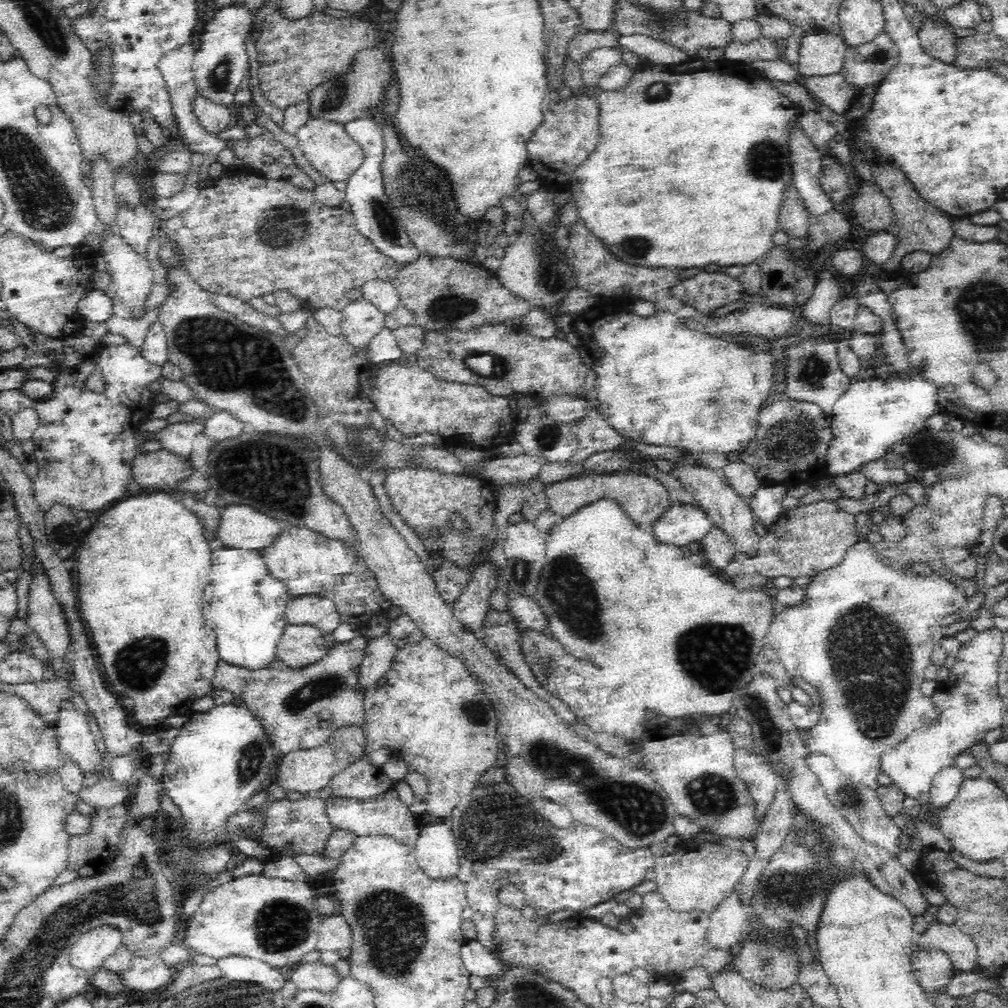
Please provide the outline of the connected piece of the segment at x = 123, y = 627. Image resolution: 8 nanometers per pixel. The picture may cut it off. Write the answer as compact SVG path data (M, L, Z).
M157 491L144 496L127 496L110 507L110 510L90 530L90 534L84 538L82 547L79 548L76 555L76 560L80 564L80 570L78 570L78 612L80 612L82 625L87 629L87 636L93 646L98 666L102 668L106 689L117 692L119 697L134 700L132 714L134 714L136 722L142 726L164 727L165 721L170 716L182 712L181 708L187 704L186 702L192 703L202 696L210 695L215 689L213 679L221 660L217 649L218 637L215 630L212 630L209 625L206 626L207 621L202 616L202 594L204 594L204 588L209 584L211 577L210 554L212 552L208 546L208 539L203 535L202 525L197 521L192 511L184 508L167 492Z

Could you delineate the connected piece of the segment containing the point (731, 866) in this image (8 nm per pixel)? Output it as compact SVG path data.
M704 842L700 848L684 854L675 851L666 856L660 854L652 871L655 873L654 889L674 909L714 912L718 905L735 892L735 886L748 868L750 858L722 843Z

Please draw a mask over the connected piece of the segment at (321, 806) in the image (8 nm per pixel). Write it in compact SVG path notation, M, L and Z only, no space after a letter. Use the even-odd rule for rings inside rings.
M314 795L296 800L284 798L267 806L260 842L269 848L314 856L325 852L326 844L336 830L328 814L326 799Z

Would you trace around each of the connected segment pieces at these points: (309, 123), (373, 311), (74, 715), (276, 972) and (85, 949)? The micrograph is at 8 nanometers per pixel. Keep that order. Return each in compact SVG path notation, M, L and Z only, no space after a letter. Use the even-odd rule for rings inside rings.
M312 115L293 135L304 158L331 182L345 182L362 160L360 145L348 135L345 122Z
M360 295L354 300L349 300L344 308L341 310L342 322L341 332L346 335L346 339L353 346L364 346L364 344L371 343L371 338L376 336L382 328L384 328L384 316L385 314L378 310L377 306L374 306L371 302L368 302L364 295Z
M60 705L50 727L57 748L66 750L69 758L78 761L84 772L94 767L102 770L102 756L96 748L96 738L88 725L86 713Z
M228 956L217 959L217 965L226 978L256 982L272 991L282 990L289 980L287 970L258 959Z
M104 923L81 934L70 950L76 967L92 973L102 967L102 962L123 945L122 929L114 924Z

